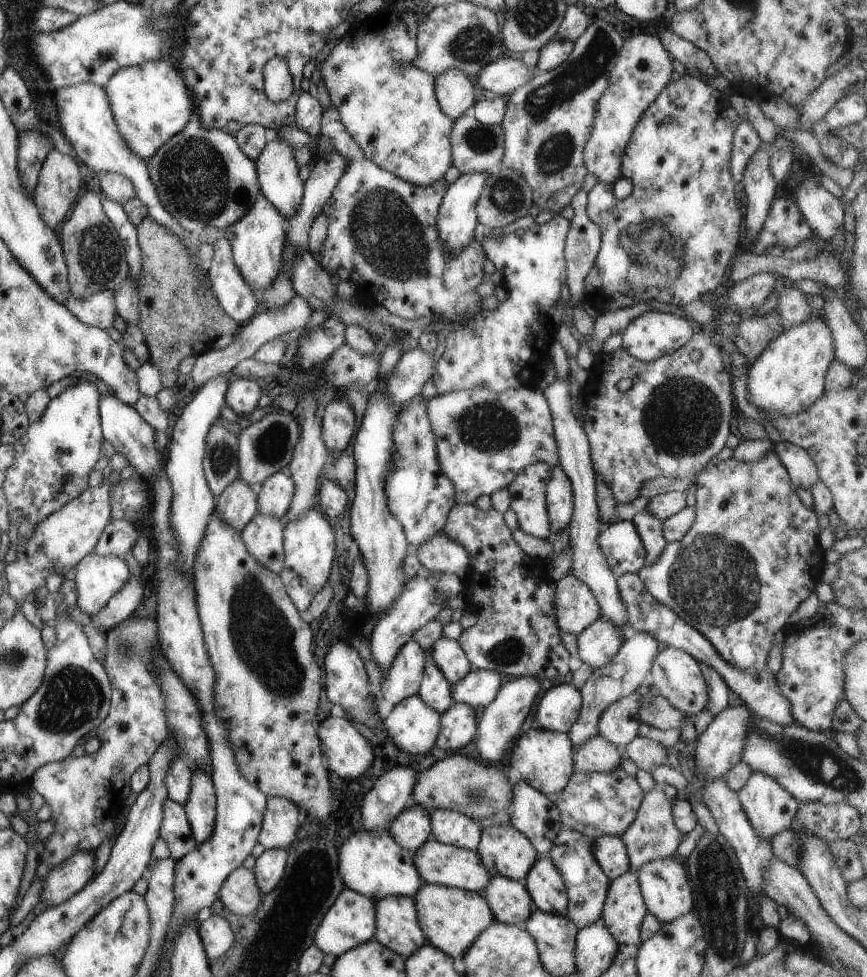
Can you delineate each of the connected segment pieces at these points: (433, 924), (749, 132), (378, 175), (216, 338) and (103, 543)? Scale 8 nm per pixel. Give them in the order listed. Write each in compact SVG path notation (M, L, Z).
M424 882L412 897L415 900L419 925L427 942L453 959L462 958L472 941L495 921L482 893Z
M741 122L733 137L730 172L737 183L743 180L743 172L751 154L754 154L756 149L763 146L764 143L758 137L758 132L748 122Z
M332 103L330 109L322 115L321 134L332 139L335 150L347 158L348 164L324 205L323 213L328 217L329 225L327 237L315 259L332 275L338 268L350 270L348 280L356 285L356 297L366 306L382 305L392 314L406 319L416 320L428 316L444 324L468 324L483 309L483 298L476 293L475 288L487 279L484 272L487 256L482 243L475 238L467 249L452 256L445 252L436 228L439 208L449 186L444 177L423 187L380 168L349 135Z
M148 216L137 226L138 242L141 248L143 271L138 282L139 288L139 322L138 325L145 336L149 348L150 362L160 371L163 387L176 385L179 375L179 364L190 355L212 351L222 341L238 334L241 324L230 318L219 305L216 296L210 292L208 278L208 294L205 300L199 298L199 268L189 253L189 248L181 238L165 226L159 225Z
M110 518L91 553L101 557L122 558L134 546L138 535L136 524L124 519Z

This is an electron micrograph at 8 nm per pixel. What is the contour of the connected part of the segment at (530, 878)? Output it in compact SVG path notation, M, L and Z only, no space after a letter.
M549 856L537 859L524 879L535 908L545 913L565 914L568 895L564 879Z

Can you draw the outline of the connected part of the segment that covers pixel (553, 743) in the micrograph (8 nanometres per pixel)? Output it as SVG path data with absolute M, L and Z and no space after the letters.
M528 729L519 736L512 745L510 752L511 765L515 771L520 772L524 779L532 788L546 794L560 792L571 779L576 771L573 763L573 744L568 733L552 732L546 729Z

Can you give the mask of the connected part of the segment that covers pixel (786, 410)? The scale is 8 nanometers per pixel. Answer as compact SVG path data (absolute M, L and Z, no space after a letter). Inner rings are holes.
M810 317L772 339L747 371L747 400L760 413L791 415L808 410L825 393L825 376L835 360L831 328L826 321Z

